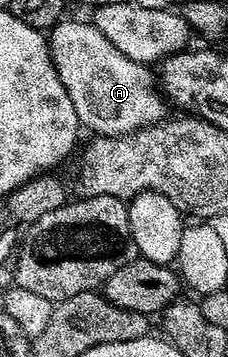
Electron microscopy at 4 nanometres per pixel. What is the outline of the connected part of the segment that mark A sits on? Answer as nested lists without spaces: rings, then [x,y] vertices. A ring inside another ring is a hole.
[[[63,18],[54,24],[48,33],[49,52],[57,64],[57,73],[71,98],[71,106],[75,106],[78,125],[82,129],[90,128],[90,133],[99,136],[126,136],[128,132],[138,132],[146,125],[157,124],[166,119],[167,100],[155,83],[155,76],[144,64],[135,62],[117,50],[92,22],[85,24],[81,20]]]

